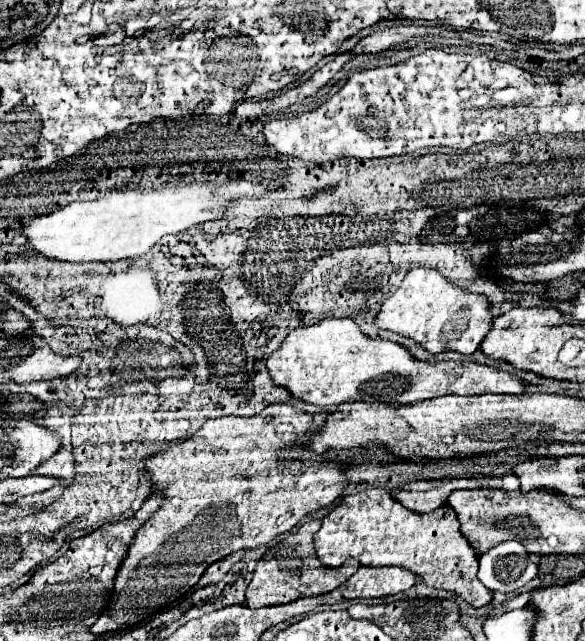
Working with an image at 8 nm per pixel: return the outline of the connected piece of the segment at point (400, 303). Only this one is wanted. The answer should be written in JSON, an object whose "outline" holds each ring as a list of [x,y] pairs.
{"outline":[[[412,268],[406,274],[394,296],[382,304],[374,324],[376,328],[412,338],[430,354],[454,350],[466,356],[480,348],[480,342],[492,328],[490,304],[486,298],[452,286],[446,278],[440,278],[436,270],[428,268]]]}

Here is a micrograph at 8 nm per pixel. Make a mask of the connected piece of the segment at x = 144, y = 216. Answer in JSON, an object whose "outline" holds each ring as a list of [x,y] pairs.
{"outline":[[[230,180],[226,184],[214,186],[200,186],[200,184],[188,184],[188,186],[174,186],[164,190],[126,190],[126,192],[106,192],[102,198],[92,202],[72,202],[64,208],[58,208],[50,214],[38,216],[32,222],[24,224],[20,232],[26,238],[26,250],[30,250],[36,256],[44,256],[48,260],[58,262],[114,262],[122,258],[138,258],[146,254],[162,236],[166,234],[178,234],[188,230],[194,224],[202,224],[208,220],[218,220],[224,216],[224,204],[238,202],[240,198],[256,198],[266,194],[266,186],[262,184],[250,184],[246,180]]]}

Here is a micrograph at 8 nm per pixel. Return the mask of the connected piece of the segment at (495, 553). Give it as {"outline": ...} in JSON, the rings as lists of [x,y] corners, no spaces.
{"outline":[[[508,540],[480,554],[480,582],[492,592],[516,592],[538,574],[520,542]]]}

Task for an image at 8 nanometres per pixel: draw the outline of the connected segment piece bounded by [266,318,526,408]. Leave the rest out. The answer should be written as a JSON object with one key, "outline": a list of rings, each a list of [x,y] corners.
{"outline":[[[324,318],[314,326],[292,330],[282,346],[266,360],[272,384],[286,388],[294,398],[322,408],[332,408],[342,402],[386,402],[386,404],[414,404],[446,394],[474,396],[474,394],[522,394],[526,384],[508,372],[498,372],[476,362],[418,362],[400,344],[388,340],[372,340],[360,332],[352,318]]]}

